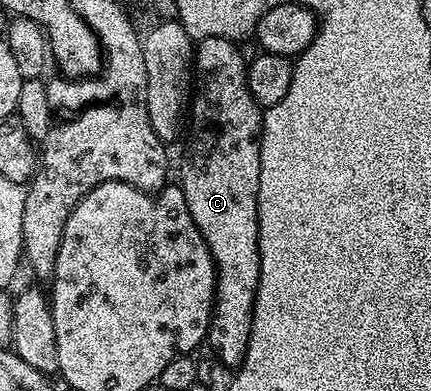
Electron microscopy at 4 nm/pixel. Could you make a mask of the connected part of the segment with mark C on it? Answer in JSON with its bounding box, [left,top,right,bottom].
[178,33,263,369]

